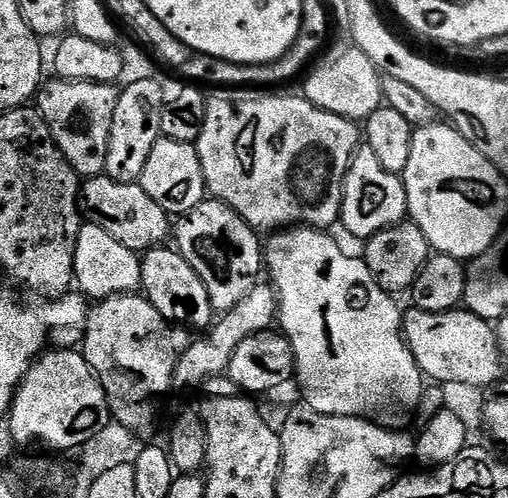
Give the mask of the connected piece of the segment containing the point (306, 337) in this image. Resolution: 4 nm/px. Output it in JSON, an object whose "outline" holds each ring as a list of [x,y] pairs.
{"outline":[[[291,227],[273,234],[274,237],[264,245],[264,269],[268,274],[269,284],[274,286],[274,292],[278,294],[278,316],[277,324],[281,332],[290,340],[290,346],[294,352],[294,371],[296,374],[296,385],[302,388],[302,397],[307,406],[315,409],[318,413],[332,415],[333,417],[364,417],[367,421],[373,421],[375,425],[381,425],[385,428],[395,431],[401,430],[406,421],[406,416],[413,414],[417,410],[422,390],[424,388],[424,378],[416,359],[412,355],[410,348],[406,346],[406,339],[402,335],[402,314],[403,310],[398,309],[398,305],[391,294],[385,293],[372,279],[372,271],[368,271],[365,260],[361,256],[353,257],[350,253],[345,253],[336,242],[330,238],[329,232],[321,229],[312,229],[309,227]]]}

